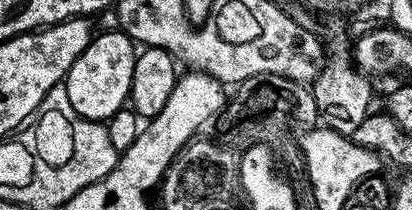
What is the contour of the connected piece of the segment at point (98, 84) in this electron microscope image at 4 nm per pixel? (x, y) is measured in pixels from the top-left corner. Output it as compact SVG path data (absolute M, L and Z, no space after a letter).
M99 31L91 39L84 54L72 62L64 81L72 110L89 120L109 121L130 99L136 45L125 32L113 31Z

